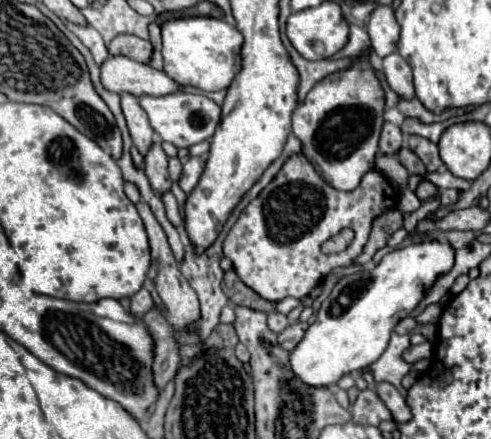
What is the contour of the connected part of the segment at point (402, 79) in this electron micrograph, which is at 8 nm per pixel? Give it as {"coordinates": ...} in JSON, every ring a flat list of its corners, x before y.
{"coordinates":[[392,53,382,63,382,73,390,85,390,89,400,95,402,99,414,99,414,83,412,83,412,69,398,53]]}

